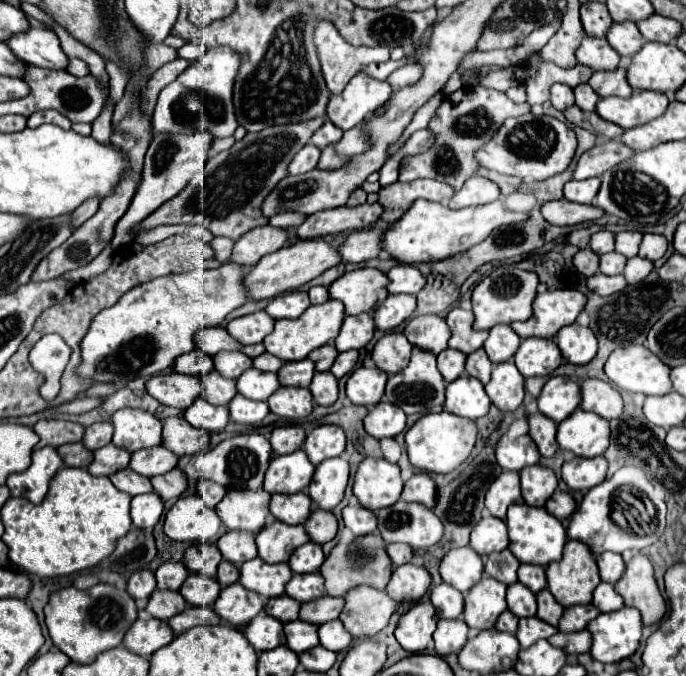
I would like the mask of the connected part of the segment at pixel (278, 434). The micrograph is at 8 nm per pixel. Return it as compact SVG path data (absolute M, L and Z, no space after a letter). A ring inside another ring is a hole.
M288 425L288 427L276 427L270 437L272 451L276 455L294 453L304 443L304 429L300 425Z

